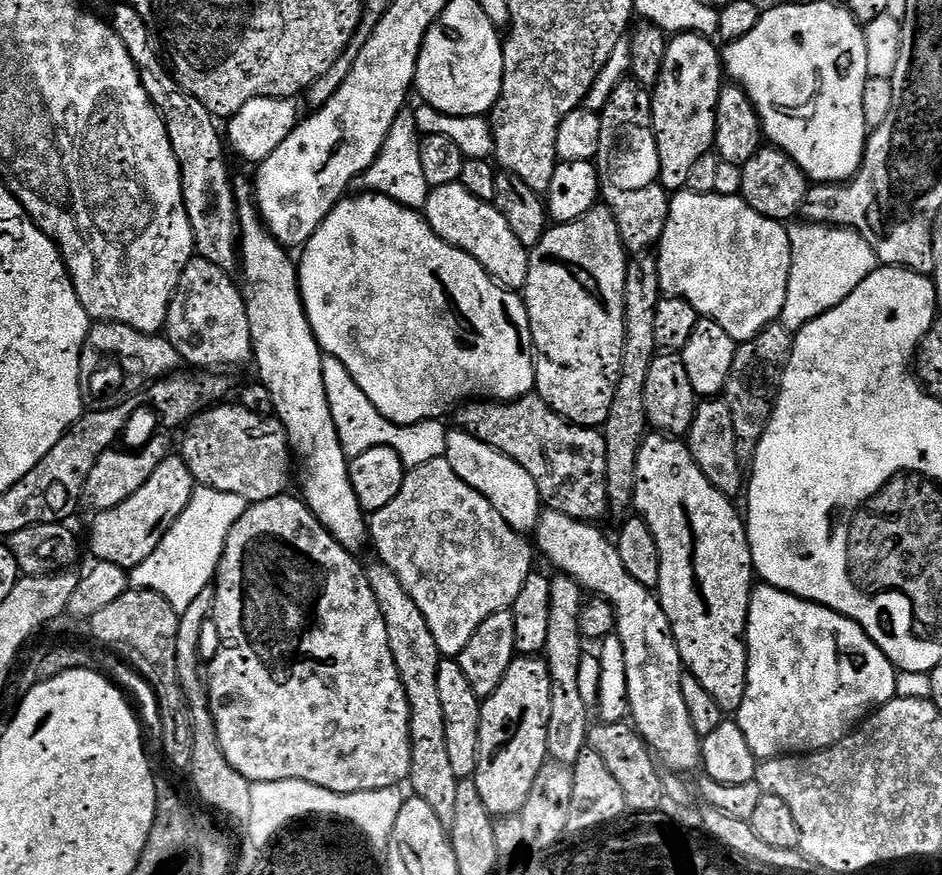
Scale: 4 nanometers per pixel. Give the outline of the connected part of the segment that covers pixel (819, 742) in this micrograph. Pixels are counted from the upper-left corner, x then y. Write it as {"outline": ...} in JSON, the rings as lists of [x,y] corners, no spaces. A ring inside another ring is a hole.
{"outline":[[[760,582],[753,587],[752,601],[748,604],[748,685],[742,698],[742,706],[734,713],[734,723],[746,734],[746,743],[754,753],[757,761],[773,760],[779,756],[798,756],[810,752],[821,752],[823,748],[834,746],[843,736],[848,735],[867,717],[876,711],[880,705],[896,699],[897,669],[888,661],[886,654],[867,634],[854,623],[849,616],[830,610],[821,604],[809,600],[799,600],[794,594],[778,590],[774,586]]]}

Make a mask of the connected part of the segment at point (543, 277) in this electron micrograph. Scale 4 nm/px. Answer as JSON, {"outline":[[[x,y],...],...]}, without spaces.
{"outline":[[[607,206],[591,208],[582,218],[569,224],[549,227],[542,242],[531,249],[528,257],[522,295],[530,318],[536,357],[535,391],[559,416],[583,428],[603,426],[610,414],[610,402],[614,402],[614,390],[622,366],[624,291],[629,259],[616,215]]]}

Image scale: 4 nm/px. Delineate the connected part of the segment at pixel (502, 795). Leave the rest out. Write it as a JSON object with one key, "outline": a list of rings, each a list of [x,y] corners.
{"outline":[[[517,655],[506,678],[480,705],[480,757],[475,781],[493,818],[515,816],[526,806],[534,780],[549,759],[548,727],[552,683],[547,659]]]}

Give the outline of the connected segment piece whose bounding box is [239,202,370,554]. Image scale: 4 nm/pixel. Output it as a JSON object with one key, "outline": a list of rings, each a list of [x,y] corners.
{"outline":[[[248,202],[248,204],[241,203],[239,205],[240,210],[240,264],[242,265],[242,272],[244,268],[244,280],[242,279],[242,291],[244,294],[244,304],[248,307],[248,317],[250,318],[250,334],[252,335],[252,355],[254,357],[254,365],[260,371],[258,376],[259,383],[266,386],[266,390],[270,390],[270,398],[274,402],[276,407],[274,416],[284,425],[286,434],[288,435],[288,447],[295,459],[298,461],[298,476],[300,472],[300,488],[302,493],[302,499],[308,508],[318,518],[318,522],[322,522],[322,526],[331,536],[337,540],[341,546],[346,549],[347,552],[353,554],[360,554],[363,550],[364,544],[369,543],[370,540],[370,524],[366,519],[366,514],[362,510],[362,506],[358,506],[358,497],[354,494],[354,486],[350,486],[350,474],[348,473],[348,462],[350,459],[349,453],[344,450],[344,442],[340,438],[340,429],[334,426],[334,414],[330,410],[330,402],[328,401],[328,395],[326,394],[326,382],[324,381],[324,353],[320,351],[320,344],[314,338],[312,333],[312,327],[308,321],[308,315],[304,309],[304,303],[300,297],[300,274],[298,271],[298,264],[295,259],[290,257],[289,249],[284,245],[279,244],[277,240],[272,237],[272,233],[269,232],[264,221],[260,219],[258,215],[258,209],[255,203]]]}

